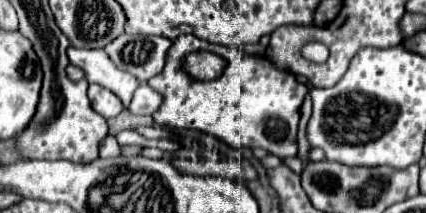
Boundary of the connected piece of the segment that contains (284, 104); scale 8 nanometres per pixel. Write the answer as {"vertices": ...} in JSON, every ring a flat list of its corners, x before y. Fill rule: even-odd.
{"vertices":[[181,35,173,41,173,47,167,55,165,69,151,77,149,85,163,95,161,107,153,113,155,123,173,127,173,129,197,129,219,137,231,147,239,149,239,137,243,147,261,147,279,159,295,157,297,147,297,127,299,127,299,111,307,85,299,83,293,73,277,69,269,59,259,55,249,55,241,49,219,47,215,43,207,43,203,39,195,39,195,35],[195,51,211,51,227,61,223,75,213,81,199,81,187,75,181,67,183,59]]}

